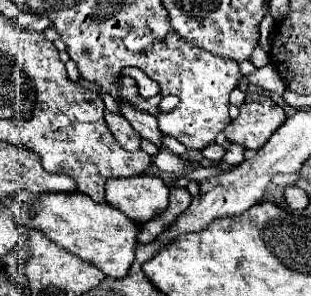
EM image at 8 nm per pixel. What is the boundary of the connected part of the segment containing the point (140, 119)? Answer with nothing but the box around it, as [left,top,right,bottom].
[118,103,162,149]

